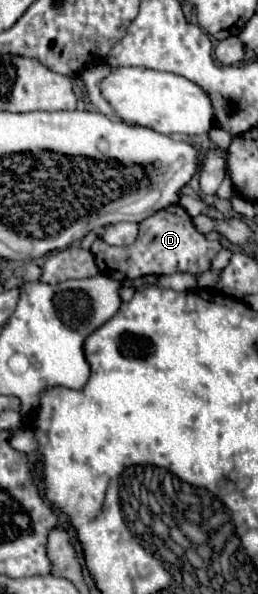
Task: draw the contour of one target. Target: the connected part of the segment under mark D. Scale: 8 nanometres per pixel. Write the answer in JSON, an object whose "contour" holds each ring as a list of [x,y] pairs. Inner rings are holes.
{"contour":[[[173,203],[141,221],[139,237],[131,247],[107,245],[101,237],[97,237],[91,245],[91,253],[95,257],[99,273],[107,273],[111,277],[119,275],[119,279],[135,279],[139,275],[171,275],[177,271],[201,275],[211,267],[211,261],[219,251],[221,243],[207,241],[205,235],[195,229],[191,215],[179,203]]]}

